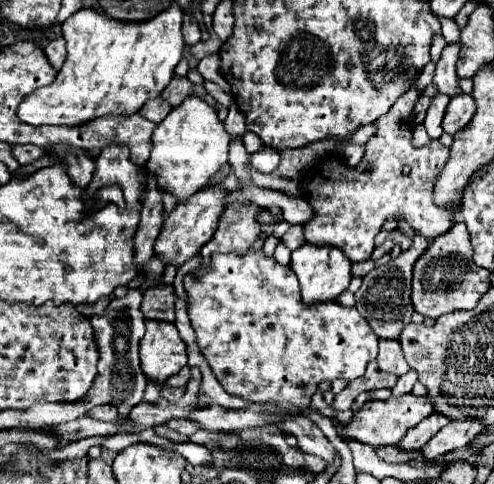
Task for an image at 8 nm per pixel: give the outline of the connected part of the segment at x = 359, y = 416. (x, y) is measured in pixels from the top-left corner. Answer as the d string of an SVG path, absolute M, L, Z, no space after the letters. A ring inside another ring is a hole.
M406 393L402 397L388 397L384 401L366 401L364 407L354 413L350 425L346 427L346 437L358 439L358 441L374 445L374 447L396 445L408 433L408 429L416 427L422 419L426 419L432 413L434 413L434 403L432 403L430 395L418 397L414 393Z

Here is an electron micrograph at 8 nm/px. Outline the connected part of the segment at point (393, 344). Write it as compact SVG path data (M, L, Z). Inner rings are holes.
M380 339L380 351L376 361L382 371L394 373L394 375L404 375L410 369L404 359L400 343L394 339Z

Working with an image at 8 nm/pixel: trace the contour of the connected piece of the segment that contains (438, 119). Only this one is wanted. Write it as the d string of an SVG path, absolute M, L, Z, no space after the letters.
M434 95L432 97L432 103L430 103L426 119L424 119L424 125L426 125L428 135L432 139L438 139L442 135L442 119L444 119L444 111L446 111L448 101L450 101L448 95Z

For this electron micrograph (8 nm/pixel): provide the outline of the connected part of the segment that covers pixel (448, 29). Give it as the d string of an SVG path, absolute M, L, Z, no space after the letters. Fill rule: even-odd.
M439 17L442 35L447 44L460 41L460 29L454 19Z

